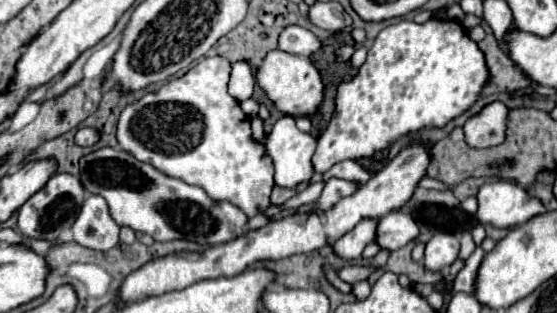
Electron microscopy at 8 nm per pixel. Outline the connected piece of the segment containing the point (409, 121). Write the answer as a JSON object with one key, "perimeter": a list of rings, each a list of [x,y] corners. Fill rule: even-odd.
{"perimeter":[[[433,17],[419,25],[415,21],[403,19],[395,25],[385,27],[375,37],[373,47],[367,51],[367,59],[359,67],[357,75],[337,87],[335,113],[325,133],[319,137],[317,151],[313,155],[315,171],[325,173],[331,165],[345,159],[371,157],[373,153],[389,147],[407,133],[431,127],[445,127],[449,121],[473,107],[489,79],[491,73],[485,63],[483,51],[475,41],[469,39],[465,27],[459,21],[435,21]]]}

